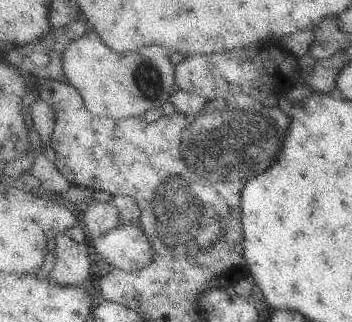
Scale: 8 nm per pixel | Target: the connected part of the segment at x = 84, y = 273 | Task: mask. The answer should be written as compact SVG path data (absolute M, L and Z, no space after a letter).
M65 231L57 236L56 264L50 279L63 286L86 286L90 284L95 252L91 242L77 242Z

